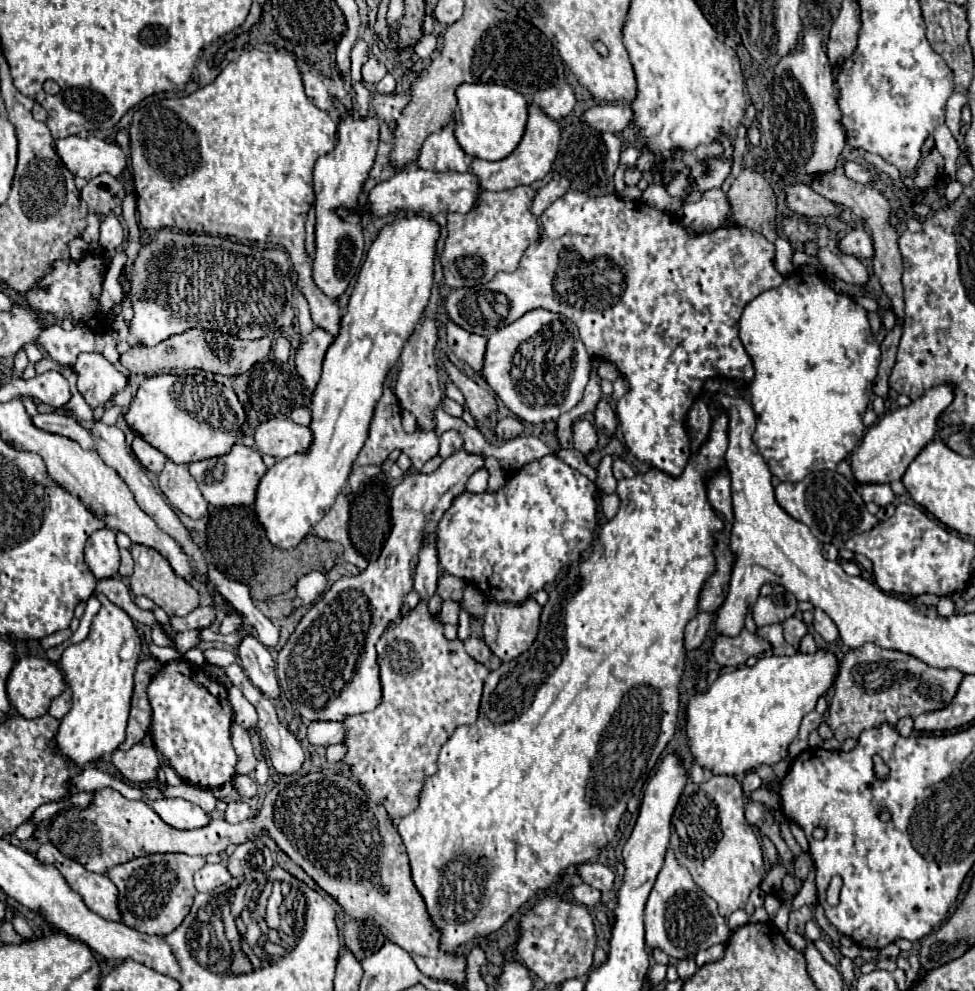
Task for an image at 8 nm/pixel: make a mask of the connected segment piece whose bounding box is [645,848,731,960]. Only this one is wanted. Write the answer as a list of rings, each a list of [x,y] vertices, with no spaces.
[[[669,848],[665,864],[657,874],[655,886],[645,904],[645,942],[649,948],[661,948],[671,958],[683,960],[729,938],[731,930],[727,920],[717,912],[717,902],[697,888],[699,886],[693,882],[689,870],[677,862],[673,850]]]

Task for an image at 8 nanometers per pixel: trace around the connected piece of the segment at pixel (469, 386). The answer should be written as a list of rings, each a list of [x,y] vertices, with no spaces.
[[[451,362],[445,364],[445,372],[451,378],[451,382],[461,390],[461,394],[465,396],[465,404],[475,420],[485,420],[491,412],[497,410],[495,396],[489,390],[481,388],[471,378],[467,378],[463,372],[459,372]]]

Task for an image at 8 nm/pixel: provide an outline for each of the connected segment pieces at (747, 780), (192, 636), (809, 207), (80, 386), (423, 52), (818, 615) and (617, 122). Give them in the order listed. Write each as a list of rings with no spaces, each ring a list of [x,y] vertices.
[[[752,771],[745,776],[741,785],[743,792],[747,794],[762,787],[763,783],[756,772]]]
[[[167,624],[167,626],[165,626],[165,632],[175,636],[173,642],[175,642],[175,646],[177,646],[179,652],[185,652],[185,650],[189,650],[189,648],[197,648],[197,644],[199,644],[199,632],[197,632],[197,630],[191,630],[191,632],[175,632],[175,630]]]
[[[787,184],[783,192],[787,208],[801,216],[833,216],[839,212],[833,202],[825,200],[805,184]]]
[[[95,352],[79,354],[73,370],[77,374],[77,390],[93,410],[127,384],[127,378]]]
[[[425,34],[417,44],[415,44],[415,54],[419,58],[427,58],[433,54],[435,50],[435,44],[437,44],[437,38],[433,34]]]
[[[815,610],[815,624],[813,624],[813,628],[823,636],[823,640],[825,642],[829,642],[829,644],[833,644],[837,638],[839,638],[839,632],[837,632],[837,626],[835,626],[835,622],[823,612],[823,610]]]
[[[603,104],[603,106],[593,106],[581,114],[581,122],[587,126],[601,130],[601,132],[621,132],[627,122],[633,118],[633,112],[625,104]]]

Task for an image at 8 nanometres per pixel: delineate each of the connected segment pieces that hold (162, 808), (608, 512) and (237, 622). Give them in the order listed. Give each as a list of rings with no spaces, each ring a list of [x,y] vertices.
[[[183,798],[155,800],[155,802],[151,802],[151,808],[159,814],[159,818],[165,824],[169,824],[173,828],[181,828],[181,830],[203,828],[211,820],[211,816],[207,812],[203,812],[197,804],[187,802]]]
[[[605,494],[605,496],[601,498],[601,510],[603,510],[603,514],[605,514],[607,520],[611,520],[611,518],[617,514],[619,504],[621,504],[621,500],[619,500],[617,494]]]
[[[229,614],[229,616],[223,618],[223,622],[221,622],[221,626],[219,626],[219,632],[221,632],[221,634],[233,634],[239,626],[241,626],[241,616]]]

